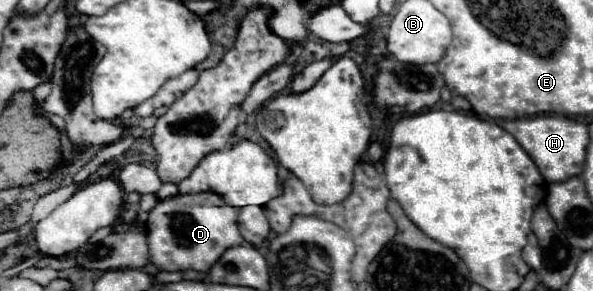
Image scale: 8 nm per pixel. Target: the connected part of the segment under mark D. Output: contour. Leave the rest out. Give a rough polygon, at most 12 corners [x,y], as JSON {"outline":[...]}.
{"outline":[[215,193],[175,195],[149,213],[149,261],[207,273],[243,243]]}

